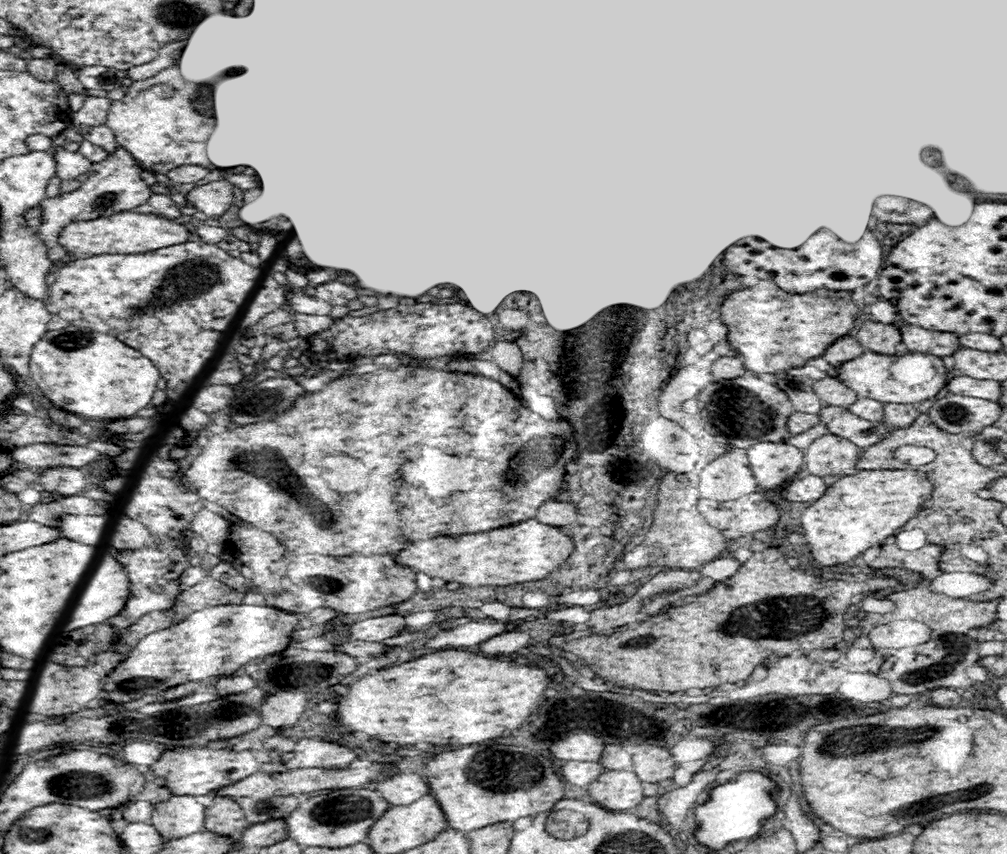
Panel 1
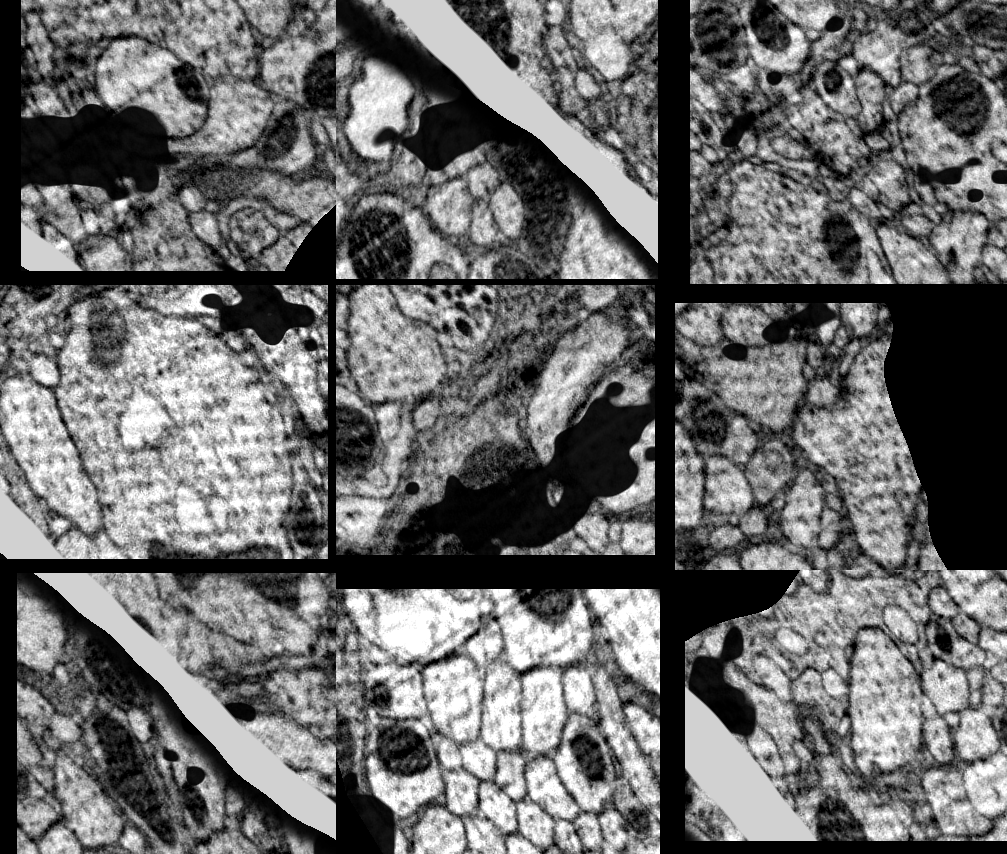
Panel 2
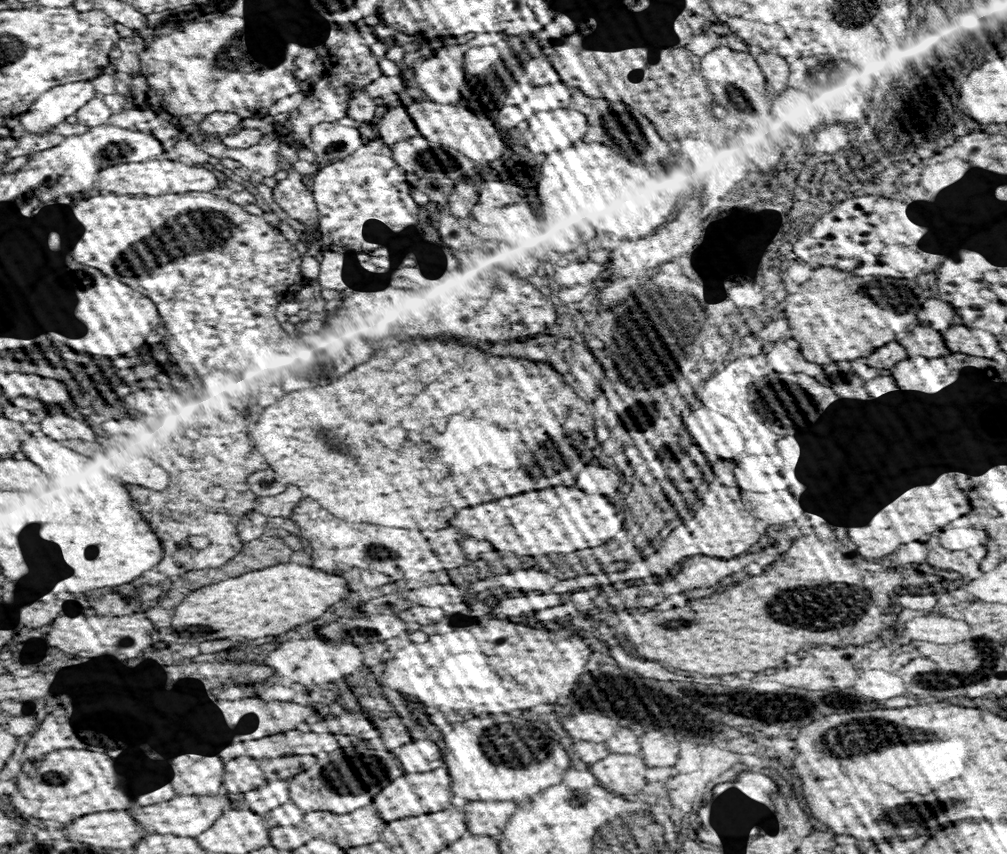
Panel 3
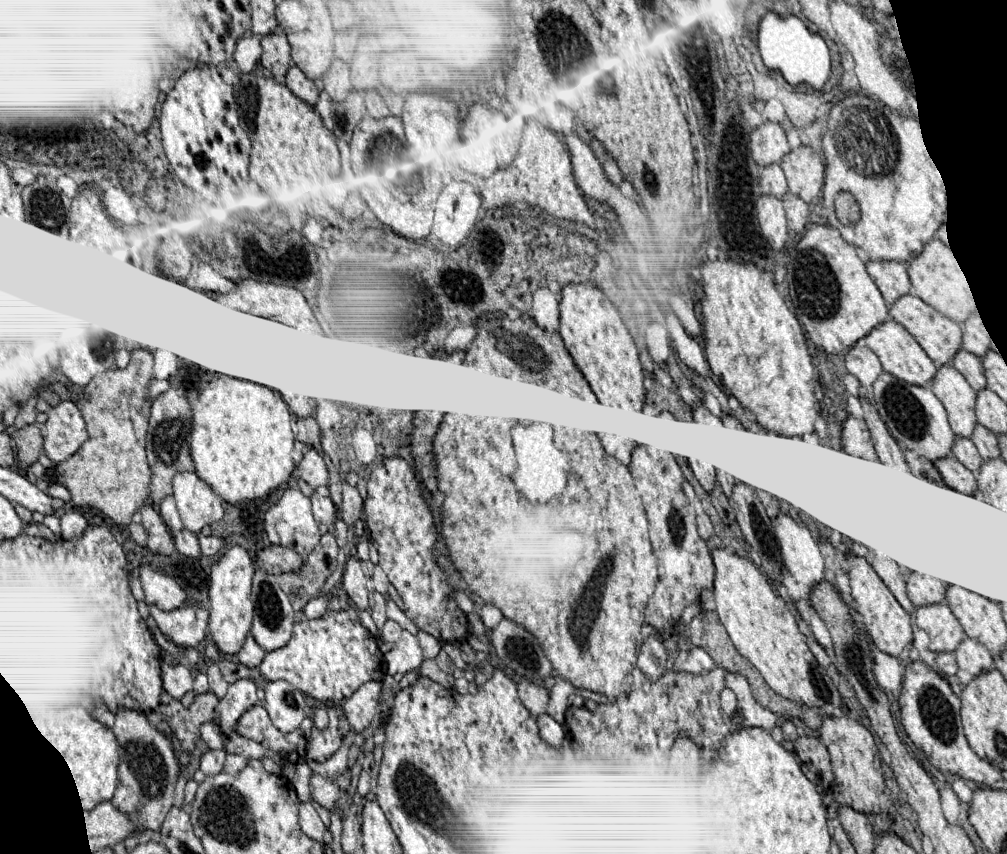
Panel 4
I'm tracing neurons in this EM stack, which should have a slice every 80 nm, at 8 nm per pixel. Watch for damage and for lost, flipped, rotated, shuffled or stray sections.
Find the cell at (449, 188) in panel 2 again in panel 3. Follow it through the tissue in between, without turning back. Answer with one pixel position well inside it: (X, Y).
(624, 774)

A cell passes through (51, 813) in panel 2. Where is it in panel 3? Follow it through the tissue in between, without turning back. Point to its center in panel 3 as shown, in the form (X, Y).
(242, 775)

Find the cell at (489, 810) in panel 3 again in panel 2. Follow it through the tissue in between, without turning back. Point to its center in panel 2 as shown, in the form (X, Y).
(484, 645)

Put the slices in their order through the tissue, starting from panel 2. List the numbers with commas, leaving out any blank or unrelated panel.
2, 1, 4, 3

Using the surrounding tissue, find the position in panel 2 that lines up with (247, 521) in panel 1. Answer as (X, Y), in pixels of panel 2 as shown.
(229, 639)

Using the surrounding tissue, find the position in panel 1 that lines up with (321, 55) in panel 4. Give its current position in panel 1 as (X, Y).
(865, 386)

